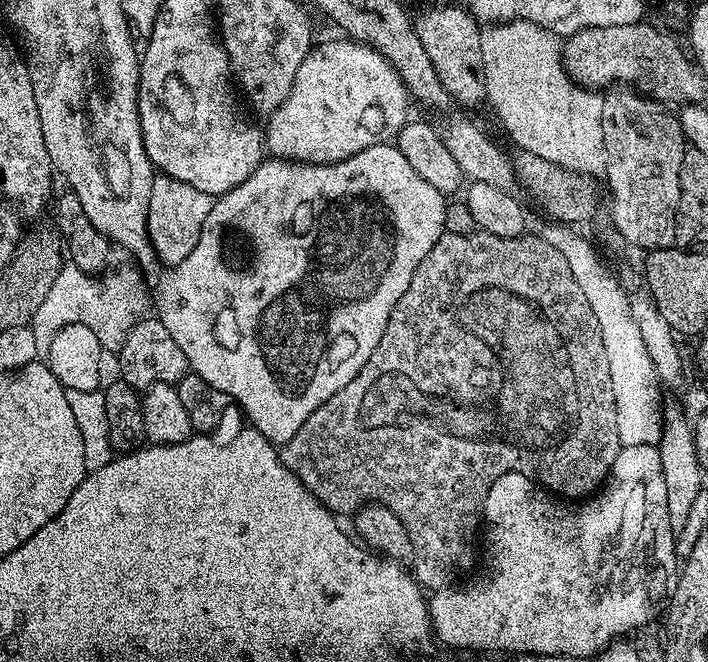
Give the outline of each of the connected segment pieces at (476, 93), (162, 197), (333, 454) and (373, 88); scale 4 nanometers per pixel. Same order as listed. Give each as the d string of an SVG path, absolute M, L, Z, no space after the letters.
M448 4L445 8L424 12L421 14L420 20L418 16L416 33L422 42L422 50L426 50L430 62L434 62L434 71L438 73L438 82L442 82L442 86L446 86L446 94L450 94L457 105L465 104L468 108L474 107L475 104L481 103L483 105L486 99L482 42L480 41L482 28L471 11L467 7L455 8L454 5Z
M160 174L153 179L152 193L148 199L148 236L152 240L152 248L165 265L180 264L194 250L198 238L202 234L202 226L206 216L212 209L213 197L202 190L194 190L186 182L178 182L174 178Z
M477 230L470 234L445 232L438 238L430 254L426 254L418 270L414 270L414 278L410 278L406 294L398 298L390 314L390 322L386 322L386 330L382 330L382 338L378 346L374 346L374 354L370 354L366 366L362 366L356 377L346 382L334 398L322 402L322 406L302 422L302 430L282 445L279 453L286 470L293 472L302 486L306 486L306 490L310 490L310 494L314 494L314 498L318 498L318 502L325 504L331 512L352 514L361 504L369 502L384 504L394 510L410 534L417 584L425 590L435 590L455 585L463 572L471 570L475 560L477 563L478 533L482 528L486 494L490 494L490 486L494 486L502 474L521 472L533 477L541 488L548 489L557 497L576 502L591 497L608 479L621 447L610 366L606 362L606 346L602 346L602 330L594 310L590 310L590 302L586 302L586 294L582 294L582 286L574 282L570 262L566 262L566 258L538 234L498 238Z
M351 38L340 39L344 40L328 40L325 44L317 43L312 51L306 54L302 66L298 66L298 74L294 74L292 93L288 95L286 102L282 102L282 106L278 106L278 110L274 110L267 117L268 129L265 127L262 135L267 151L273 157L281 160L294 160L302 164L333 164L339 160L350 158L375 144L389 143L398 132L403 130L404 124L410 120L410 115L408 115L408 104L410 105L408 91L402 82L402 78L398 78L398 74L390 66L390 62L386 62L386 58L382 58L382 54L368 44L359 43Z

